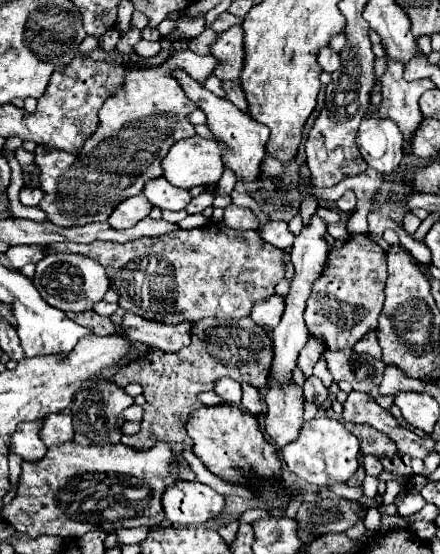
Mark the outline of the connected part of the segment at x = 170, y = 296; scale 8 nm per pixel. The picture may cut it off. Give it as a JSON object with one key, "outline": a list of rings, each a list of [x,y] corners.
{"outline":[[[209,223],[203,227],[203,231],[201,229],[171,231],[167,235],[167,243],[157,239],[155,247],[157,251],[153,257],[135,259],[125,269],[121,269],[121,287],[111,287],[119,295],[119,307],[135,315],[141,315],[143,319],[159,323],[183,323],[185,319],[195,323],[205,317],[225,317],[225,319],[249,317],[253,303],[273,295],[275,285],[285,277],[287,269],[285,251],[265,243],[257,235],[257,231],[243,231],[241,237],[233,237],[231,233],[233,231]]]}

